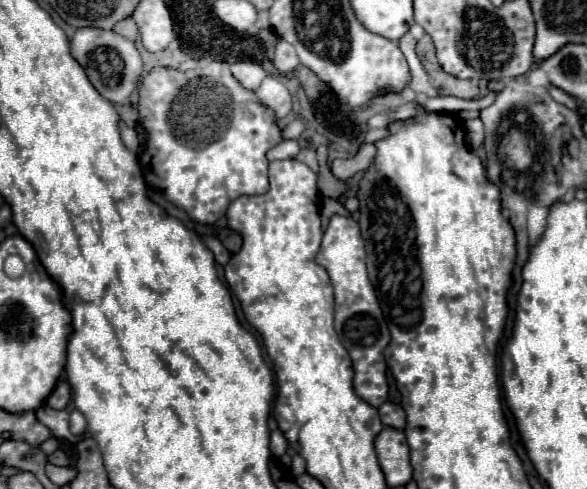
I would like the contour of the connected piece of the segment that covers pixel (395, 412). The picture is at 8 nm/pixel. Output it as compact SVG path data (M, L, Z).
M384 402L378 408L378 412L380 412L380 418L382 418L384 426L392 426L392 428L404 430L404 426L406 426L406 412L402 410L402 406L392 404L392 402Z

